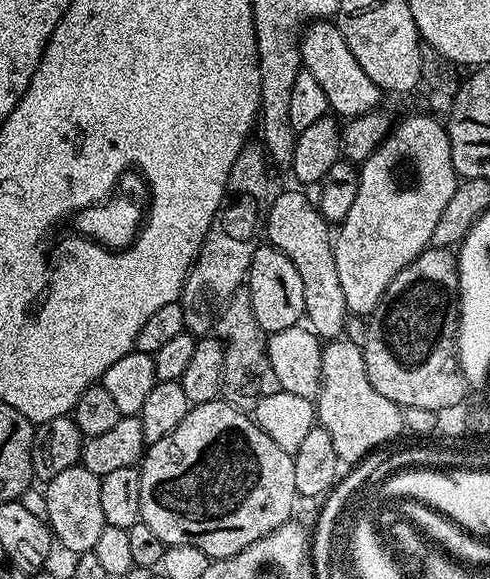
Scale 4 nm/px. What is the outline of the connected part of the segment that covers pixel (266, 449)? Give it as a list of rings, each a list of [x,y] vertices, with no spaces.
[[[228,400],[192,406],[174,432],[145,449],[138,466],[142,484],[140,521],[145,522],[165,546],[194,544],[194,548],[202,548],[210,560],[229,558],[293,517],[292,509],[298,503],[293,455],[282,452],[282,448],[236,406],[239,405]]]

